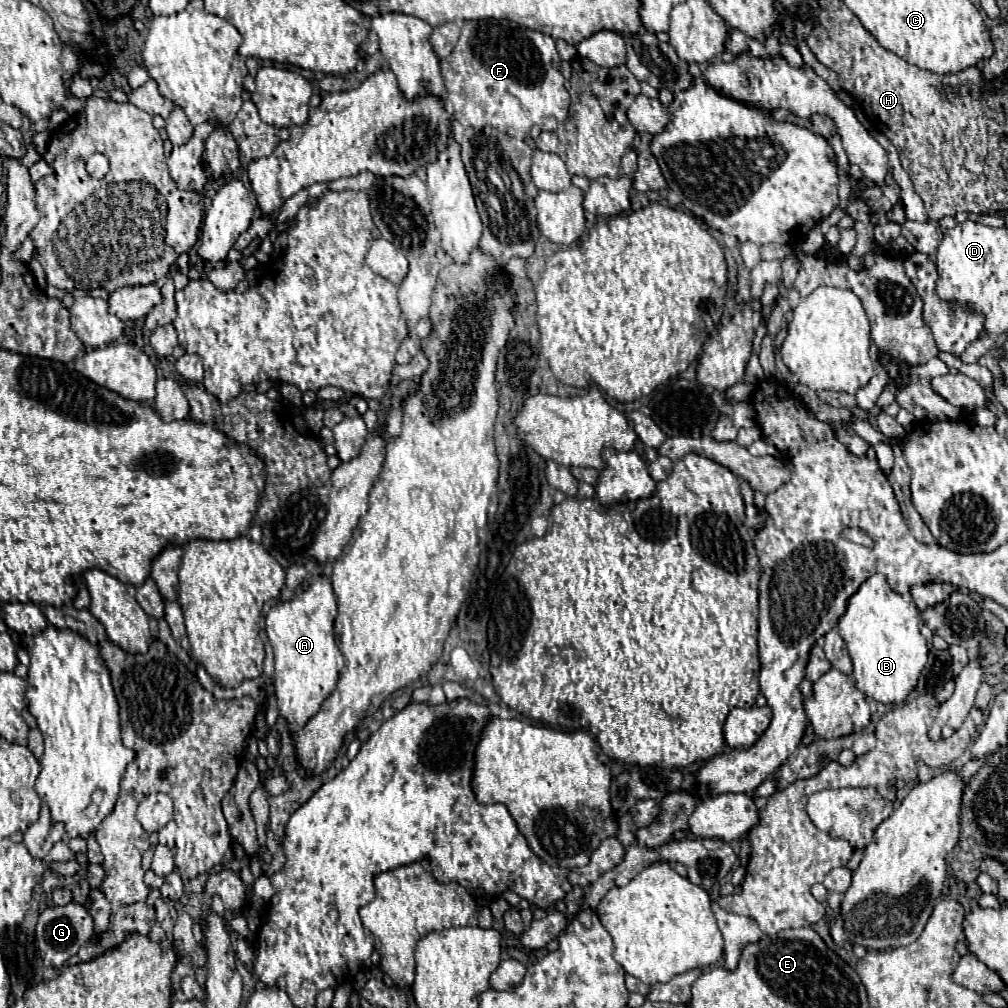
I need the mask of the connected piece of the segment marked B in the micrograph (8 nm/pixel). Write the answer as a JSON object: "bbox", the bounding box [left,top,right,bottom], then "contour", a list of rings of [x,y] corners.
{"bbox":[838,574,928,704],"contour":[[[882,574],[868,578],[848,600],[848,610],[838,622],[840,636],[848,644],[854,662],[856,688],[882,704],[898,704],[918,684],[928,660],[928,646],[918,630],[920,610],[896,594]]]}

